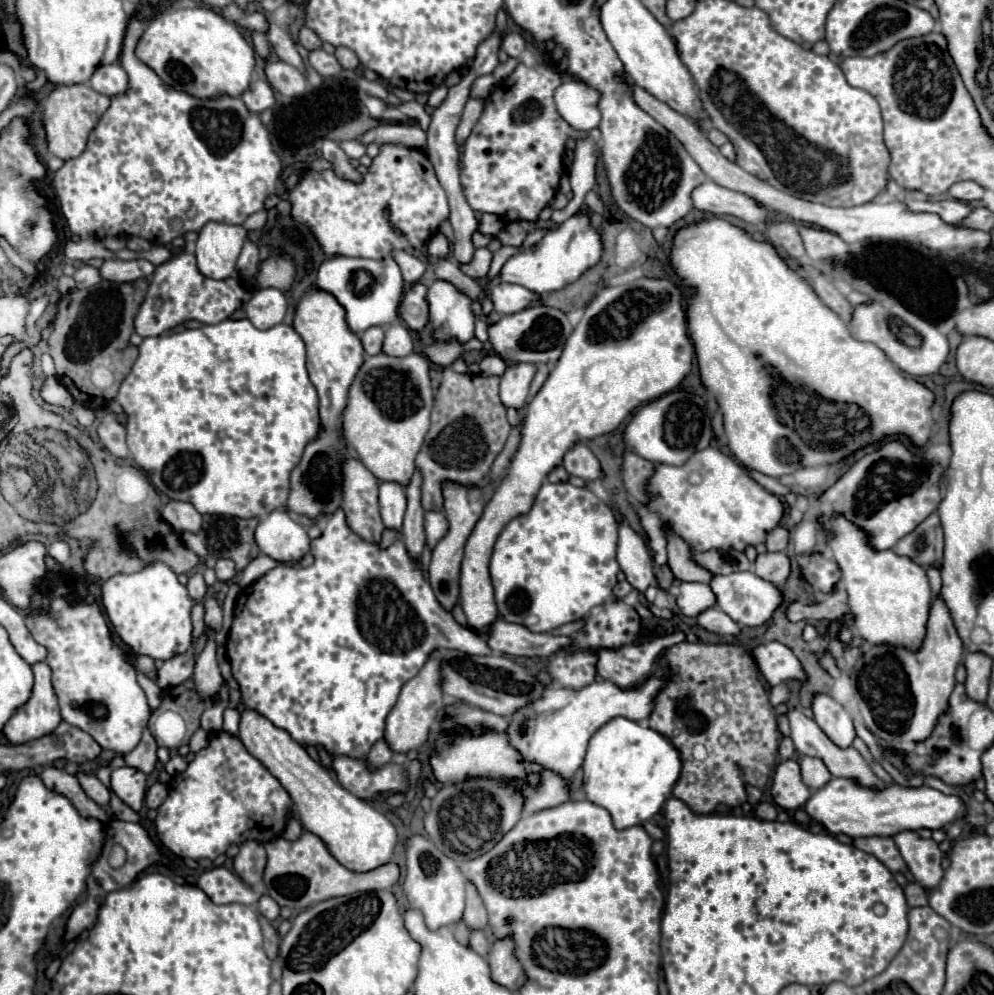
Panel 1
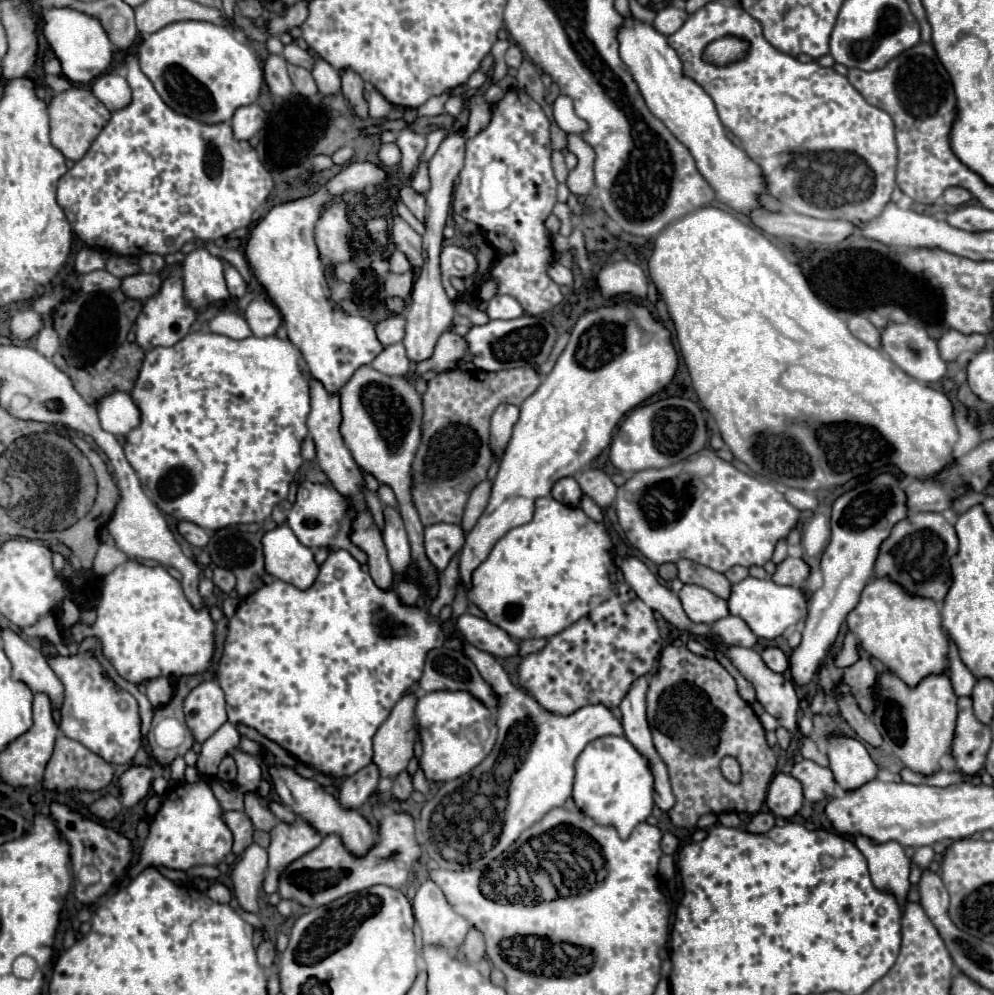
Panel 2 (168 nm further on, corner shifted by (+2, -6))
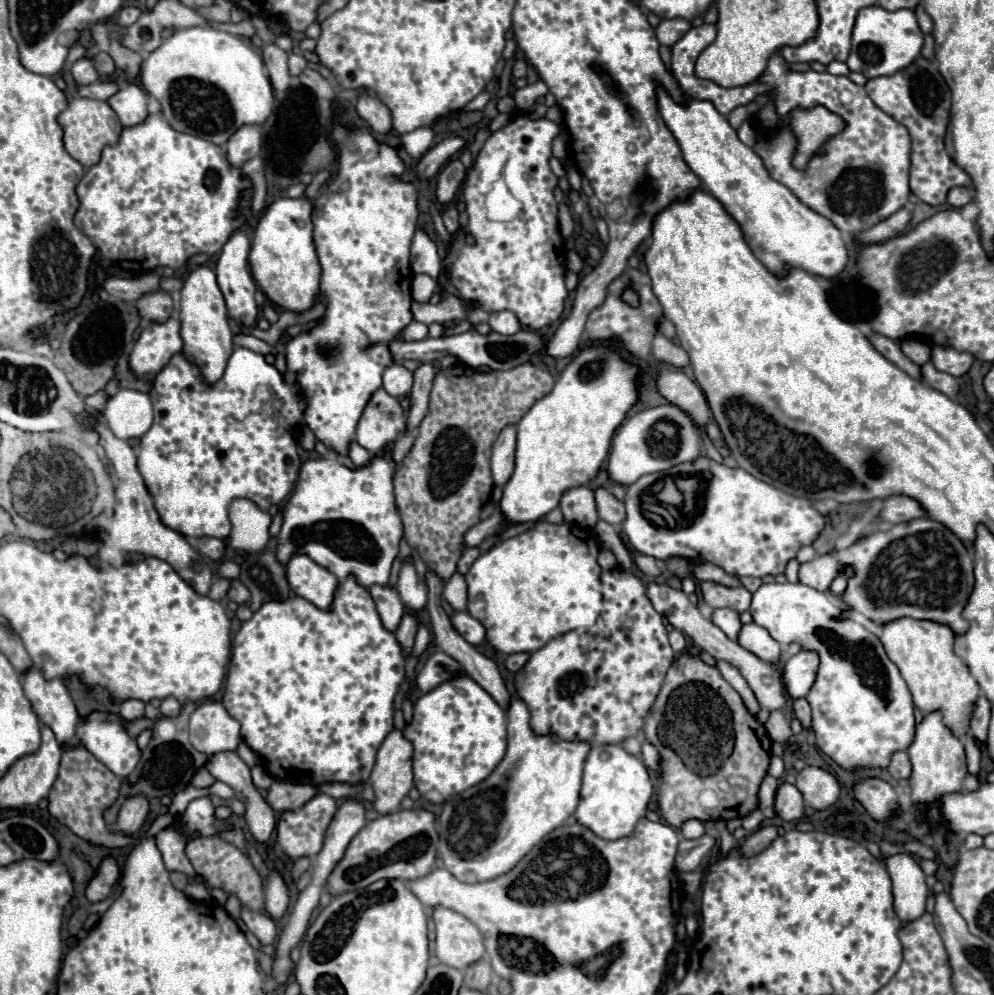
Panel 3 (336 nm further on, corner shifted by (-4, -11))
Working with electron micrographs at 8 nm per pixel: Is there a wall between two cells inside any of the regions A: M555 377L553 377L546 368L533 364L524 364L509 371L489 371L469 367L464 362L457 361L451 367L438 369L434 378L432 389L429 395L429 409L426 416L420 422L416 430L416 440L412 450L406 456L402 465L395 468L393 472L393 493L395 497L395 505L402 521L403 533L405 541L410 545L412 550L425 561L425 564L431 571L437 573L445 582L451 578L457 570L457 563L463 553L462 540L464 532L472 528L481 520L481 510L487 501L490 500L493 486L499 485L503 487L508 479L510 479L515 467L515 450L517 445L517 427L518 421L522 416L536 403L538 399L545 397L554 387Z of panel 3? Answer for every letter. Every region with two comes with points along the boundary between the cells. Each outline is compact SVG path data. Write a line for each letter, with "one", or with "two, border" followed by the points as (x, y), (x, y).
A: two, border (515, 424), (509, 423), (492, 443), (490, 474), (495, 484)

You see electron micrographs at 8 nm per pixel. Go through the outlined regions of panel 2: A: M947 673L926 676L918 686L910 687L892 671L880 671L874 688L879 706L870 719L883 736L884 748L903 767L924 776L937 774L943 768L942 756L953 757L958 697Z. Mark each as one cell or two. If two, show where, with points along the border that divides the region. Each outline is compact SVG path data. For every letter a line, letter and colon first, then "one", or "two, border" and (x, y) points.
A: one

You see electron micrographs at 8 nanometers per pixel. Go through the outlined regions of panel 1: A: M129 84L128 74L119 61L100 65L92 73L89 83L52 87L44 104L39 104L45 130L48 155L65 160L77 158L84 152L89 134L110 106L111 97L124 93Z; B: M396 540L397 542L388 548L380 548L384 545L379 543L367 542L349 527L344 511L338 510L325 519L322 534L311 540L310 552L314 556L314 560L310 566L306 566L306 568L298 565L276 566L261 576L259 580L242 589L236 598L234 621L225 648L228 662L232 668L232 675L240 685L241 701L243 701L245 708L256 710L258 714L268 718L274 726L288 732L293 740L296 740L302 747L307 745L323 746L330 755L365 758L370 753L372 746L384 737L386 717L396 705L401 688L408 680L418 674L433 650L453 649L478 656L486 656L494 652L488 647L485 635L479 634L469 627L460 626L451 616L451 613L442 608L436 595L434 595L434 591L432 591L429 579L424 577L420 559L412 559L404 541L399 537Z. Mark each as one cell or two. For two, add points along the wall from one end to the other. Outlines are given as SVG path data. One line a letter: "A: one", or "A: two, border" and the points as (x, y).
A: two, border (89, 83), (93, 89), (110, 97)
B: one

